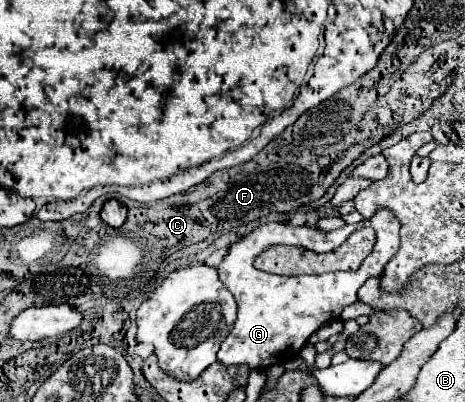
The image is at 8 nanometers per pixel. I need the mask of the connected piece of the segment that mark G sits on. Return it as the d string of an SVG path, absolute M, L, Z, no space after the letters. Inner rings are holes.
M379 210L371 220L359 224L345 224L337 230L323 232L317 226L291 226L287 222L265 222L249 232L245 238L231 244L229 254L219 264L219 280L235 296L237 320L229 336L223 340L217 362L225 366L247 364L251 370L265 370L275 364L285 364L297 356L307 344L309 336L319 326L333 322L341 316L341 310L357 300L357 290L371 276L381 276L385 264L395 256L399 248L399 220L389 210ZM363 226L371 226L377 234L377 242L369 258L363 260L357 272L331 272L319 276L275 276L253 268L253 260L271 244L293 244L317 253L326 253L339 248L347 236Z

